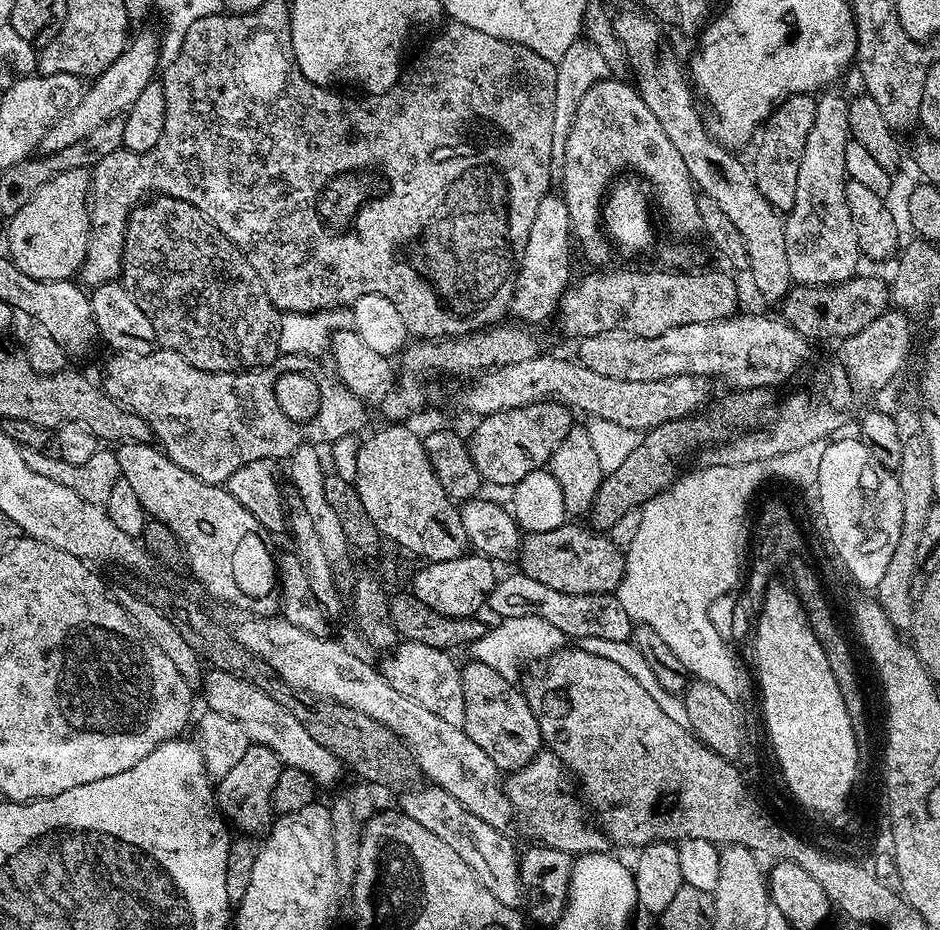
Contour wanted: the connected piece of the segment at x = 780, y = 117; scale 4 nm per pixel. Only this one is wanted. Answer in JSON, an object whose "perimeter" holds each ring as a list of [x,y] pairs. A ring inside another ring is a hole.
{"perimeter":[[[793,94],[785,96],[783,100],[775,105],[774,111],[770,117],[773,132],[769,134],[768,141],[764,144],[764,149],[756,156],[756,172],[754,168],[754,179],[756,188],[762,194],[768,205],[780,214],[791,213],[792,203],[796,197],[796,179],[798,178],[798,166],[800,165],[799,157],[806,146],[806,138],[810,134],[812,125],[812,114],[814,111],[814,100],[808,94]]]}

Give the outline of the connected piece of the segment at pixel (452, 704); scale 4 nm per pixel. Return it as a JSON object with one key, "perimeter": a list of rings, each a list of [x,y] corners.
{"perimeter":[[[400,642],[383,657],[382,675],[394,690],[398,690],[398,694],[406,694],[406,698],[418,702],[418,706],[426,706],[426,710],[438,714],[445,725],[460,726],[464,722],[460,668],[448,655],[442,648],[422,646],[418,642]]]}

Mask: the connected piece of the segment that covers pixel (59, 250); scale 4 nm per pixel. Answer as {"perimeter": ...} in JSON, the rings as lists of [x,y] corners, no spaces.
{"perimeter":[[[83,171],[59,172],[7,221],[7,255],[18,270],[38,280],[69,280],[79,273],[90,243],[90,180]]]}

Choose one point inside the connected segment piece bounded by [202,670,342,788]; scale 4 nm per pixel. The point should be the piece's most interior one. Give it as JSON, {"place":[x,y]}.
{"place":[268,725]}

